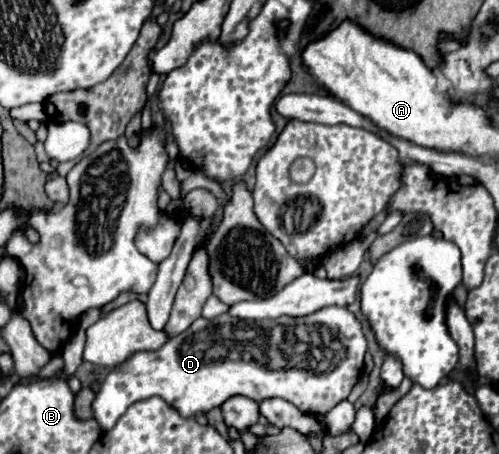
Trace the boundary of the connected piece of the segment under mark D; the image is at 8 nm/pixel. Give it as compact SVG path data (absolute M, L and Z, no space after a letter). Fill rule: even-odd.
M324 307L324 309L320 309L320 311L312 313L312 315L306 315L306 317L302 317L302 319L278 317L278 319L264 319L264 321L240 321L240 319L230 317L230 315L220 315L220 317L216 317L216 319L204 319L204 317L200 317L200 319L196 319L180 337L168 339L166 345L164 345L164 349L160 347L158 351L134 353L132 357L128 357L128 361L124 361L124 365L118 365L118 369L112 369L112 371L106 375L106 379L102 381L100 391L96 393L96 399L94 399L94 403L92 403L92 417L94 417L96 423L100 425L100 431L106 433L106 431L110 431L110 429L114 427L116 419L118 419L120 415L124 415L126 409L128 409L132 403L144 401L144 399L150 399L150 397L156 397L156 395L162 397L168 405L172 405L182 417L192 417L192 415L196 415L196 413L204 413L204 411L210 411L210 409L214 409L214 407L220 407L220 405L222 405L228 397L232 397L232 395L246 395L246 397L250 397L250 399L254 399L254 401L262 401L262 399L270 399L270 397L280 397L280 399L290 401L292 405L296 405L296 407L298 407L300 411L304 411L304 413L324 415L324 413L328 413L336 403L340 403L342 399L346 399L346 397L350 395L354 383L358 381L358 377L360 377L362 371L364 371L364 355L366 355L366 349L368 349L368 345L366 345L366 339L364 339L364 335L362 335L362 325L360 325L360 321L358 321L346 307ZM310 335L320 337L320 341L322 341L322 359L316 359L316 351L308 351L308 349L310 349L308 345L314 345L314 343L312 343L314 337L310 337Z

